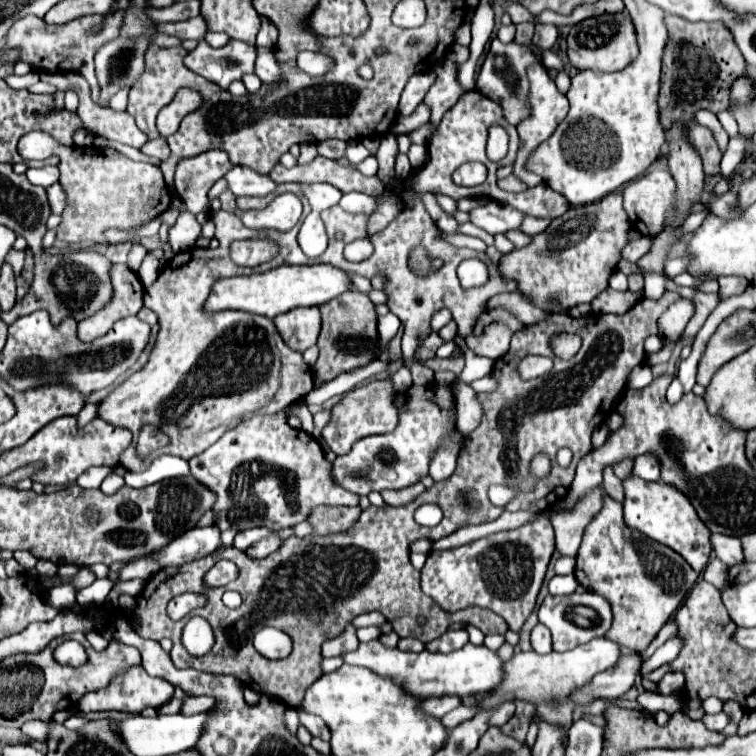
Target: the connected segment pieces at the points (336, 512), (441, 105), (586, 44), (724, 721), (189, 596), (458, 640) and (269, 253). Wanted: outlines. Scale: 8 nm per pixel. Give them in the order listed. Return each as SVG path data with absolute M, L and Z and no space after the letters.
M314 507L312 515L308 515L308 523L312 525L316 535L332 535L336 531L346 531L356 523L362 509L356 507Z
M442 61L434 67L438 79L430 87L430 91L424 97L424 105L430 107L430 123L438 125L442 115L460 99L464 93L458 79L456 79L456 63L454 61Z
M628 11L616 13L616 15L600 15L600 17L590 17L584 19L576 25L570 27L568 37L566 37L566 53L578 71L620 71L628 63L632 63L638 57L638 43L636 43L636 33L632 19Z
M722 711L722 713L718 713L718 715L704 715L704 725L706 727L710 727L710 729L714 729L714 731L722 731L728 723L730 723L730 717Z
M184 593L174 597L167 606L167 614L173 621L179 621L194 609L206 605L207 598L202 594Z
M456 629L456 631L446 631L440 635L440 639L434 639L426 645L428 651L438 651L438 653L450 653L468 643L468 633L466 629Z
M270 239L236 241L230 247L230 259L242 267L256 267L256 265L272 259L276 253L278 253L278 247Z

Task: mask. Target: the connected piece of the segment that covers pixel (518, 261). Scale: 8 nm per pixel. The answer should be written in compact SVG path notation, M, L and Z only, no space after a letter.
M614 191L596 203L570 207L542 233L532 235L530 245L502 255L498 271L506 279L516 281L518 291L534 307L546 313L550 313L554 305L572 309L580 303L590 303L598 293L608 289L608 279L616 271L620 251L628 244L630 228L623 195Z

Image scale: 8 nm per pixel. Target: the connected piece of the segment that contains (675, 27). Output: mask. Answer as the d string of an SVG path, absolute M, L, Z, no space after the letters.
M666 15L668 27L668 43L664 47L662 59L662 75L660 75L660 95L658 95L658 117L662 129L672 123L672 119L680 119L680 123L688 123L688 139L692 139L692 147L696 147L702 163L704 173L718 175L720 171L720 149L712 139L710 129L694 123L694 113L698 109L708 111L724 111L732 109L732 99L728 99L728 91L732 83L744 75L746 61L736 47L732 33L724 23L708 23L708 21L688 21L676 15Z

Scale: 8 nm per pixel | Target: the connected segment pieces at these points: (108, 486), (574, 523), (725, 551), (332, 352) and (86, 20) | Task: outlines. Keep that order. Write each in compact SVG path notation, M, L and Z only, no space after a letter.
M108 475L104 481L102 481L102 485L100 485L100 489L104 491L104 493L116 493L120 487L124 485L124 479L120 477L120 475Z
M596 487L586 497L580 499L580 503L576 505L574 511L550 517L554 535L556 535L556 549L560 551L562 557L576 557L584 527L588 525L592 515L596 515L600 511L602 497L604 497L604 489Z
M712 535L712 547L716 557L726 563L728 567L744 563L742 543L738 537L726 537L726 535Z
M346 291L344 295L330 299L328 303L322 303L320 307L322 313L322 331L318 337L318 347L320 347L320 357L316 365L312 367L314 377L320 381L334 379L342 371L354 369L364 361L370 361L372 355L376 353L376 343L378 343L378 315L374 309L374 303L360 291Z
M116 13L116 15L106 17L104 29L98 35L88 35L88 29L98 23L102 23L102 15L84 15L80 19L66 23L66 25L48 25L48 23L44 23L44 19L26 15L10 27L8 43L6 43L4 51L18 47L20 61L32 63L36 73L40 69L42 71L62 71L62 73L80 73L88 79L90 89L92 89L92 81L96 81L96 75L94 75L96 47L100 47L100 43L106 43L108 39L114 39L120 33L120 27L124 23L124 13Z

